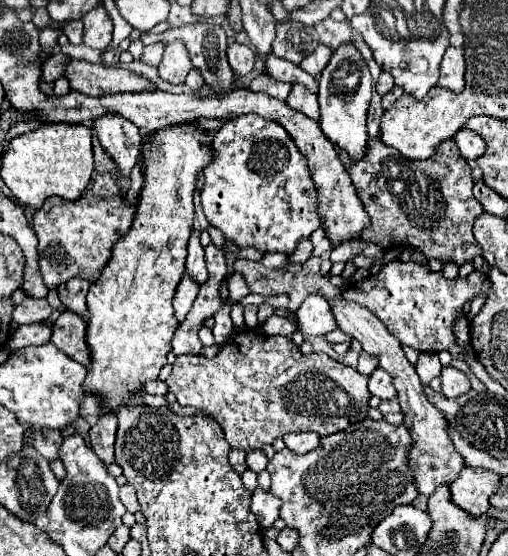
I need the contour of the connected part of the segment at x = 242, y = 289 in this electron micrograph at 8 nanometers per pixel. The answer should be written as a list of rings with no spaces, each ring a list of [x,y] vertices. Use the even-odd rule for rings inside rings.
[[[233,272],[227,278],[227,288],[229,288],[229,298],[231,300],[241,300],[243,296],[249,294],[249,286],[245,284],[245,278],[239,272]]]

